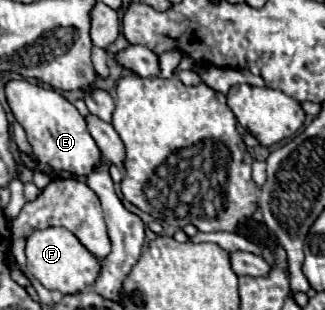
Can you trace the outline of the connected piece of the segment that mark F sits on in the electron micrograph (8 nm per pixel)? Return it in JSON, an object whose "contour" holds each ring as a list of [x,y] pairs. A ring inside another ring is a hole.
{"contour":[[[43,228],[35,230],[27,238],[27,270],[47,288],[59,290],[61,294],[77,294],[85,286],[93,284],[99,276],[99,262],[89,254],[89,250],[67,230],[67,228]]]}

